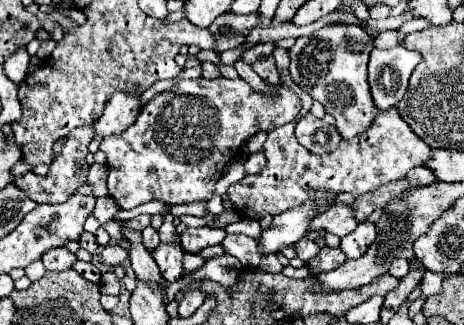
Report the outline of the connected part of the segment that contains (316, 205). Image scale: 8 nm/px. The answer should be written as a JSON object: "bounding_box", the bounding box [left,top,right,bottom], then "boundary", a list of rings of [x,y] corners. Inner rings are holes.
{"bounding_box":[258,188,338,254],"boundary":[[[312,188],[310,198],[304,204],[274,216],[272,226],[258,240],[260,254],[270,254],[270,252],[276,254],[280,248],[290,246],[290,244],[298,242],[300,238],[304,238],[308,234],[308,228],[310,228],[314,216],[322,208],[334,204],[336,198],[338,198],[338,194],[332,194],[330,190]]]}

